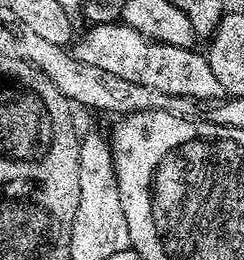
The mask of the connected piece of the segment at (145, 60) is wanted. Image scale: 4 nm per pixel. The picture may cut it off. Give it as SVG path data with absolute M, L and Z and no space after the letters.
M122 23L91 25L88 30L80 41L78 38L74 42L73 52L81 63L89 63L89 67L101 67L101 71L109 71L109 75L117 75L129 83L200 103L218 101L224 96L220 80L213 75L213 67L209 67L206 56L200 50L198 53L195 47L153 41Z

